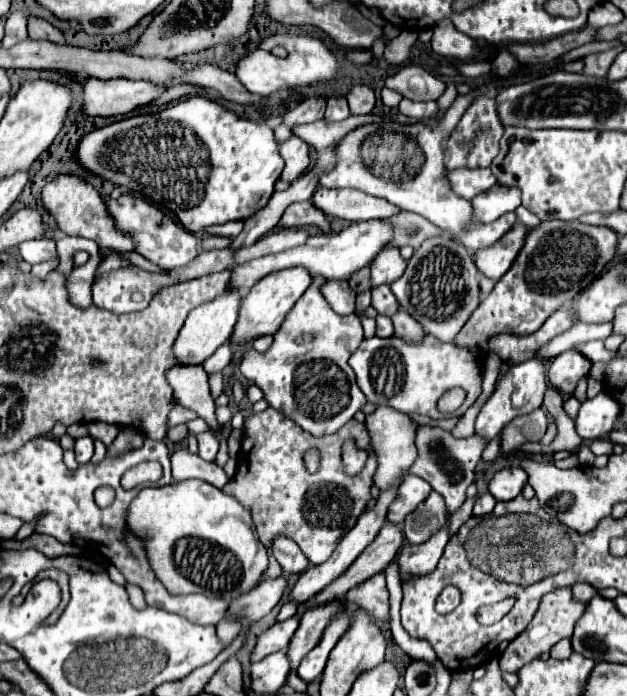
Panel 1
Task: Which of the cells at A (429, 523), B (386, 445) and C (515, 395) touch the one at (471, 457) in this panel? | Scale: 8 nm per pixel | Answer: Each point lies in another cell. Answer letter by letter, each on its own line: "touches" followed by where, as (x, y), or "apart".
A: touches (442, 497)
B: touches (415, 448)
C: touches (481, 437)

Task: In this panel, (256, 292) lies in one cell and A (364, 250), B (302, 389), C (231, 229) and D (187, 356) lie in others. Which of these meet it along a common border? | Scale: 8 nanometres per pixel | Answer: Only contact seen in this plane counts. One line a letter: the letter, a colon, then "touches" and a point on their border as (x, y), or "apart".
A: touches (282, 269)
B: touches (294, 304)
C: apart
D: touches (237, 317)

